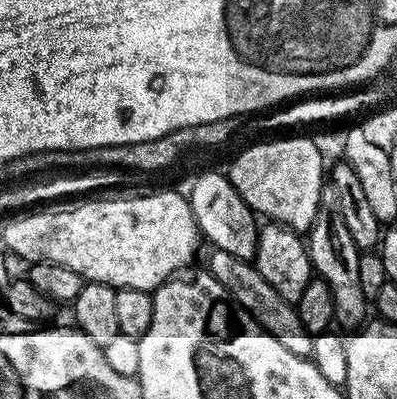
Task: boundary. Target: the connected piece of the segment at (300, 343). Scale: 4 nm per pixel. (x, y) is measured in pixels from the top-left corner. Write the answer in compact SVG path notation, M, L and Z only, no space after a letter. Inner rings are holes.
M211 249L209 255L211 258L205 265L206 272L210 273L213 279L217 279L217 283L221 283L221 287L225 287L229 291L229 295L233 295L236 303L264 331L273 335L273 339L277 339L277 343L282 343L287 350L293 351L293 355L310 358L313 351L313 336L305 329L305 324L301 323L301 316L299 316L296 306L290 301L281 299L281 295L277 295L277 291L273 291L273 287L269 287L265 275L261 275L261 271L257 271L255 264L245 259L237 259L237 255L229 255L229 251L220 249Z

